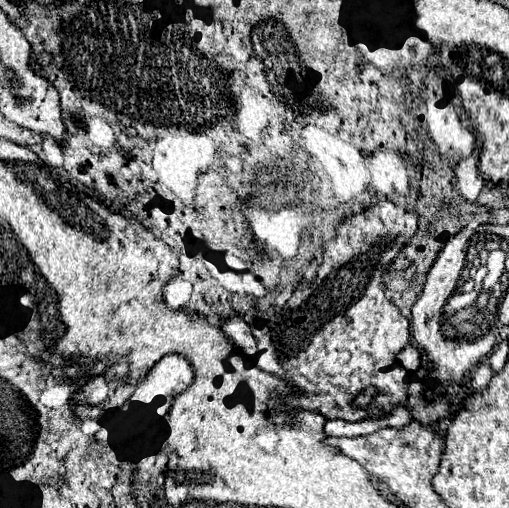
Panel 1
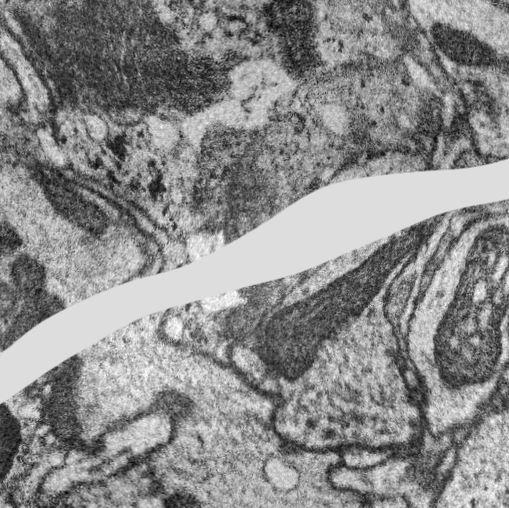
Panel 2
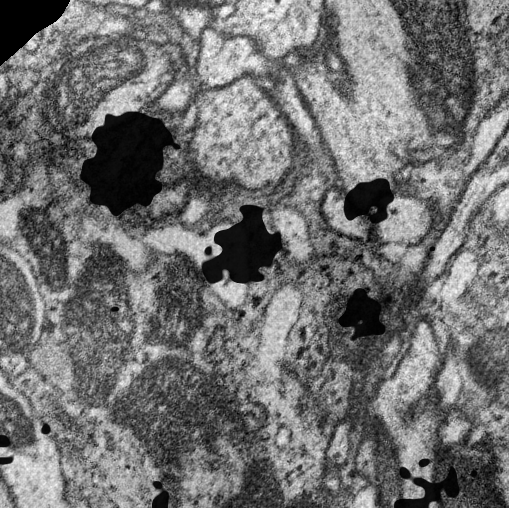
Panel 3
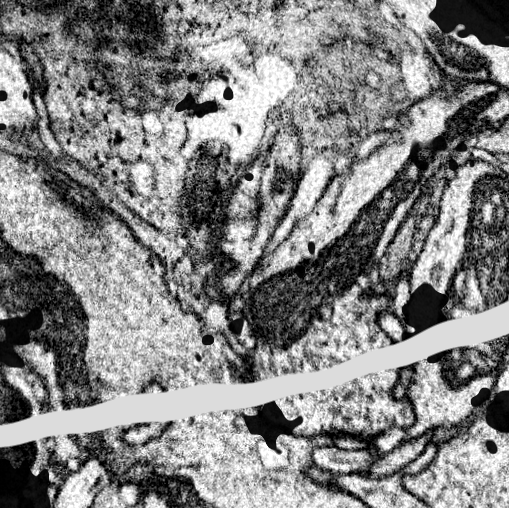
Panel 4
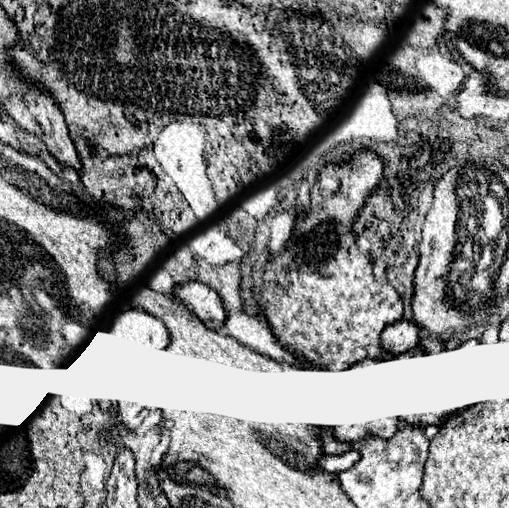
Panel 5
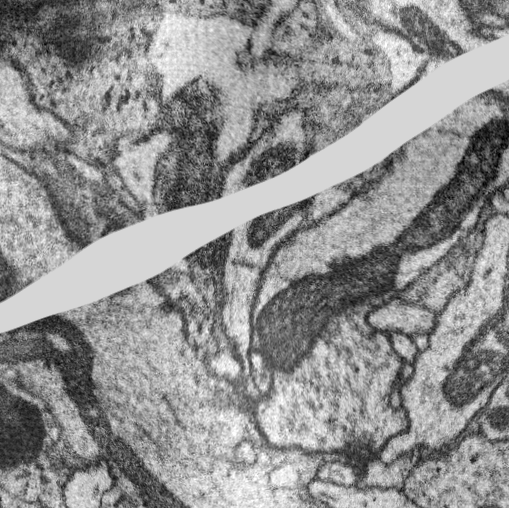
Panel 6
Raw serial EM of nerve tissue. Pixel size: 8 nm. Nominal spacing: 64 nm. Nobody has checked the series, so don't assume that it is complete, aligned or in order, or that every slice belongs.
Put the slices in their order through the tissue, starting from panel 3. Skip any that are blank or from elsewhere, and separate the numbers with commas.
3, 5, 1, 2, 4, 6

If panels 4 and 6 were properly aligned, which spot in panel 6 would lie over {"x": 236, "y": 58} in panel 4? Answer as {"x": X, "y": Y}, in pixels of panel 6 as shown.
{"x": 227, "y": 40}

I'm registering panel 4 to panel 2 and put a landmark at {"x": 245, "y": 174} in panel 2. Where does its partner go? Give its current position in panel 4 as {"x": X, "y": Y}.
{"x": 245, "y": 196}

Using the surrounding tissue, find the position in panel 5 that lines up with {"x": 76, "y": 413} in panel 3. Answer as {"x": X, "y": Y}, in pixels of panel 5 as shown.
{"x": 302, "y": 5}

